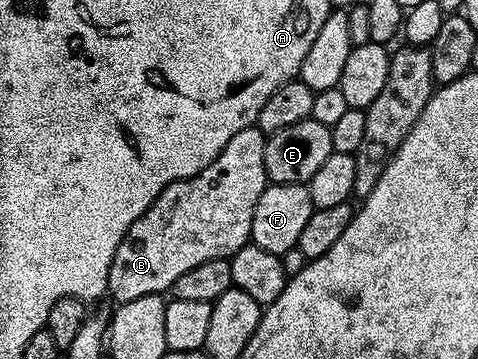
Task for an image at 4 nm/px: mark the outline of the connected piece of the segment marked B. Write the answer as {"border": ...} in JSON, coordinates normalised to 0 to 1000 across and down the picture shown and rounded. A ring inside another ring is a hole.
{"border":[[[529,345],[517,351],[498,379],[464,412],[464,423],[414,490],[383,496],[360,507],[347,526],[272,624],[264,657],[255,657],[255,680],[247,680],[247,702],[238,702],[238,724],[230,735],[224,827],[249,847],[289,836],[289,825],[343,819],[358,811],[364,780],[381,769],[381,758],[397,758],[412,735],[450,719],[483,721],[487,708],[521,682],[531,613],[531,568],[540,568],[540,546],[548,546],[552,521],[563,515],[556,457],[552,454],[552,390],[556,376],[544,354]]]}

